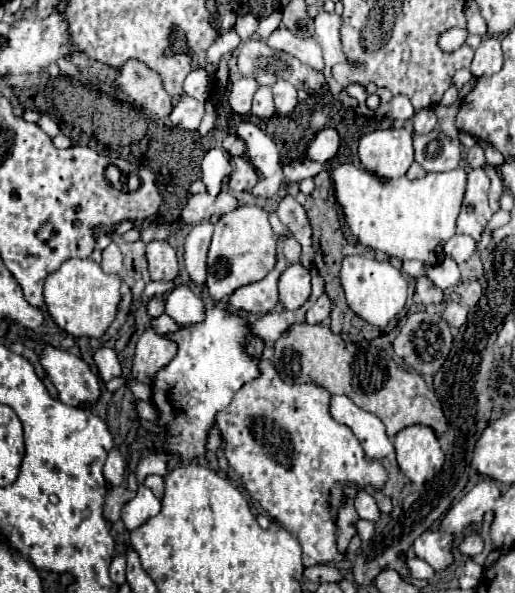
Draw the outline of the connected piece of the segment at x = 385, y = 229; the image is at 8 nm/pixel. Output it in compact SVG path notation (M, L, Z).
M345 163L333 169L331 179L347 225L361 245L401 261L417 259L425 265L435 265L443 259L443 245L455 235L455 219L467 183L467 173L461 167L447 173L427 173L423 179L409 181L407 177L379 179L367 169Z

